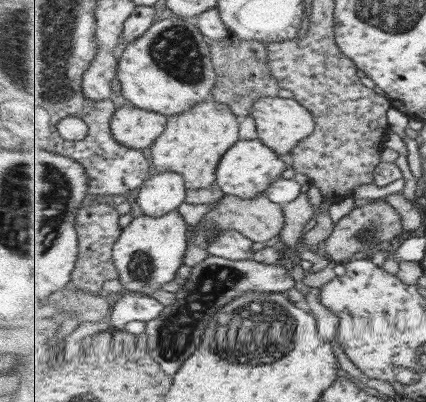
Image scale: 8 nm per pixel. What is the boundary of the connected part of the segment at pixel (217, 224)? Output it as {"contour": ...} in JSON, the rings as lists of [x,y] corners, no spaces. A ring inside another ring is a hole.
{"contour":[[[266,193],[254,196],[254,198],[224,195],[222,201],[208,212],[204,219],[195,224],[194,241],[207,248],[214,231],[236,230],[254,242],[269,244],[277,240],[278,234],[284,228],[284,210],[282,207],[283,205],[272,202]]]}

